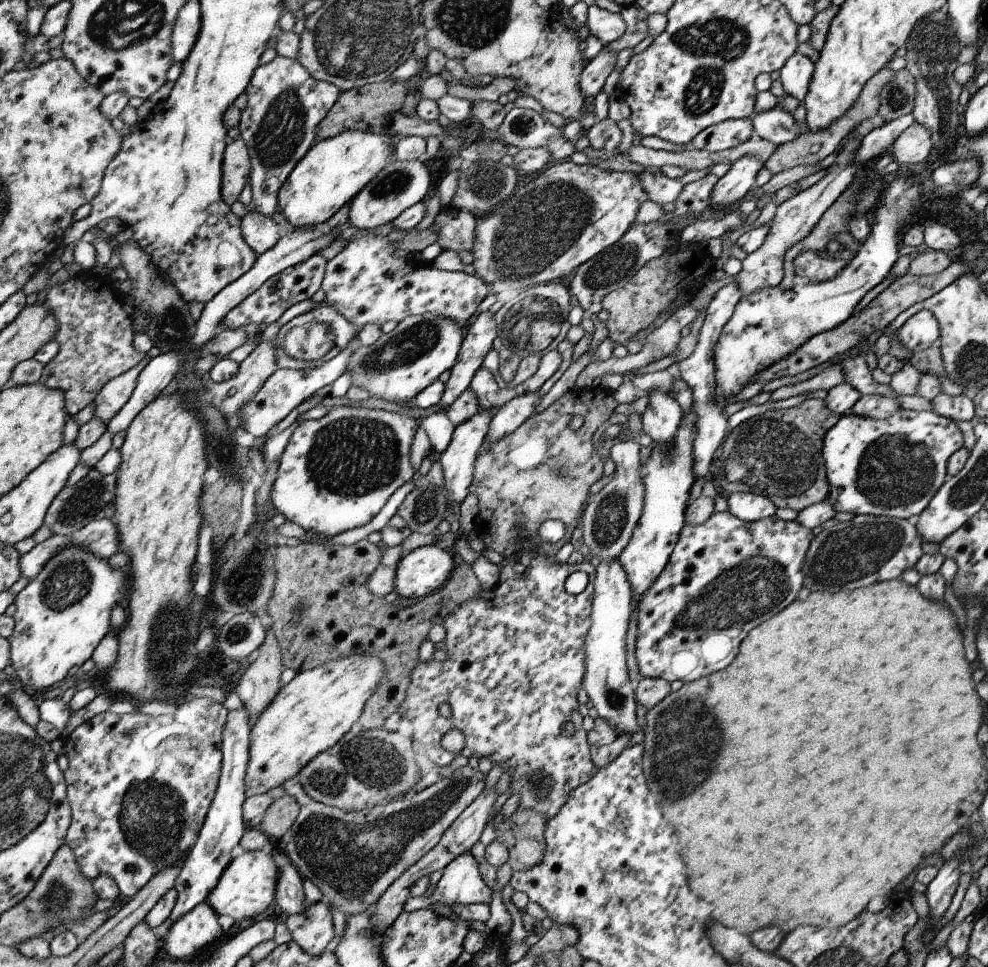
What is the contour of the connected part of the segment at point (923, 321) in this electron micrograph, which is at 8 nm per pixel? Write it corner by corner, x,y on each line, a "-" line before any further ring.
930,309
916,311
898,329
897,340
913,352
926,350
939,342
939,322

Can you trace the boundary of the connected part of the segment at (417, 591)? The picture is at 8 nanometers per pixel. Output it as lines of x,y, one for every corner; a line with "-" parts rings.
433,545
418,547
396,566
394,592
402,599
420,599
445,584
458,558

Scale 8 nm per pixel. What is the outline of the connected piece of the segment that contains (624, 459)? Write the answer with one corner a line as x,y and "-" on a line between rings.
632,413
627,416
627,429
631,440
619,441
609,456
614,462
615,471
612,479
591,500
583,512
582,534
584,551
598,556
601,561
609,561
619,556
622,549
630,542
630,537
643,509
644,485
640,474
640,445
636,441
642,432
641,414

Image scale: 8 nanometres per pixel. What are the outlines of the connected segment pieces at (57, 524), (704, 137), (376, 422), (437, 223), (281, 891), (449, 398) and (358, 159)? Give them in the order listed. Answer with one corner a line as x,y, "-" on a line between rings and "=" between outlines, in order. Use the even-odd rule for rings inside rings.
98,469
92,470
78,482
65,485
50,503
43,524
54,535
72,536
93,520
112,519
116,507
118,472
104,476
=
750,118
734,119
709,126
691,140
694,148
707,148
711,152
725,151
745,143
753,133
=
351,405
328,409
328,413
320,419
302,421
292,433
282,452
278,476
269,494
270,510
278,510
286,520
326,537
368,524
397,488
413,480
416,472
410,465
410,446
419,426
413,418
384,410
=
441,208
432,223
437,242
444,251
471,252
475,237
476,216
466,209
453,208
452,213
=
277,847
272,856
282,872
276,888
276,904
290,915
304,912
312,903
303,893
304,879
297,873
292,862
286,858
281,847
=
488,310
479,313
478,316
476,316
476,320
474,320
474,324
468,328
468,333
466,334
466,337
463,340
462,346
460,347
458,356
456,357
456,362
452,365
452,368
450,371
450,378
445,383
445,389
442,395
442,398
440,399
439,404
441,404
444,408
444,410
441,410
439,412
444,412
445,410
466,390
471,383
471,380
474,378
475,372
482,366
485,356
491,351
492,341
494,338
497,337
497,320
499,318
500,314
491,314
=
349,130
338,136
314,143
298,161
277,194
284,218
295,226
325,226
346,202
354,199
372,177
393,158
395,148
388,146
388,132
373,133

